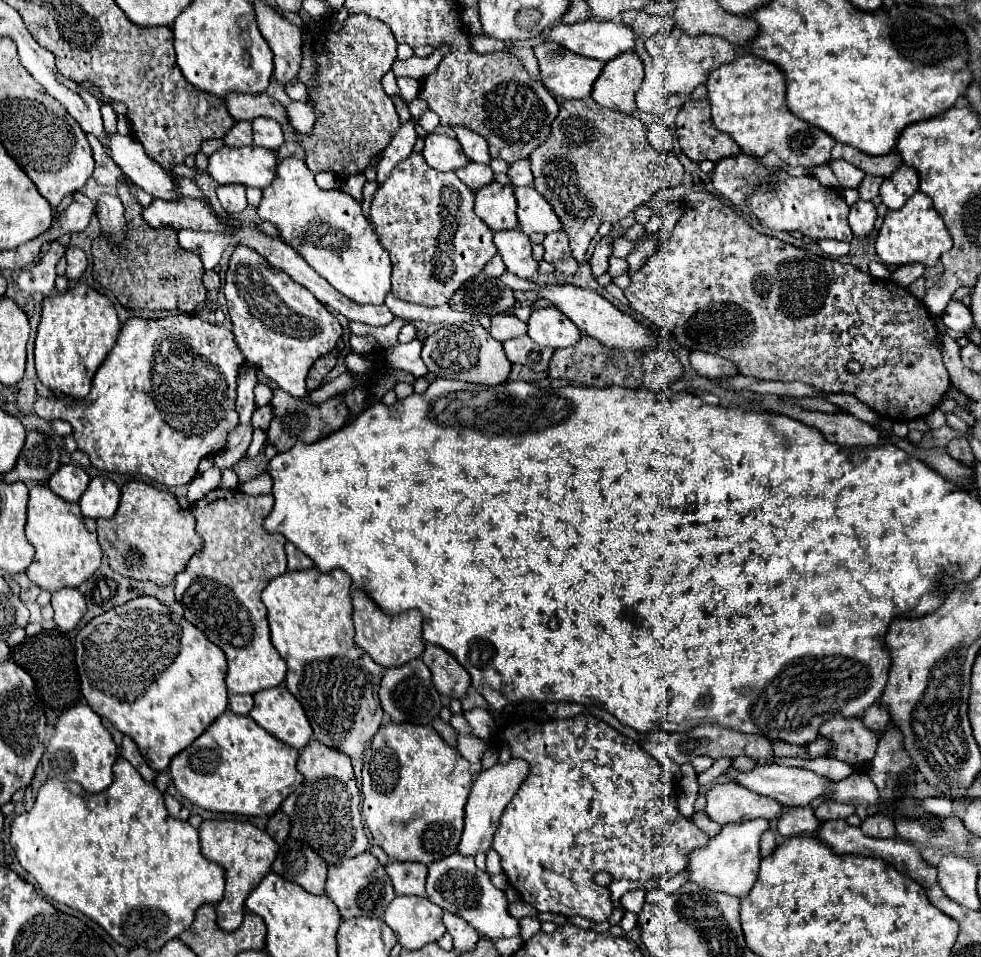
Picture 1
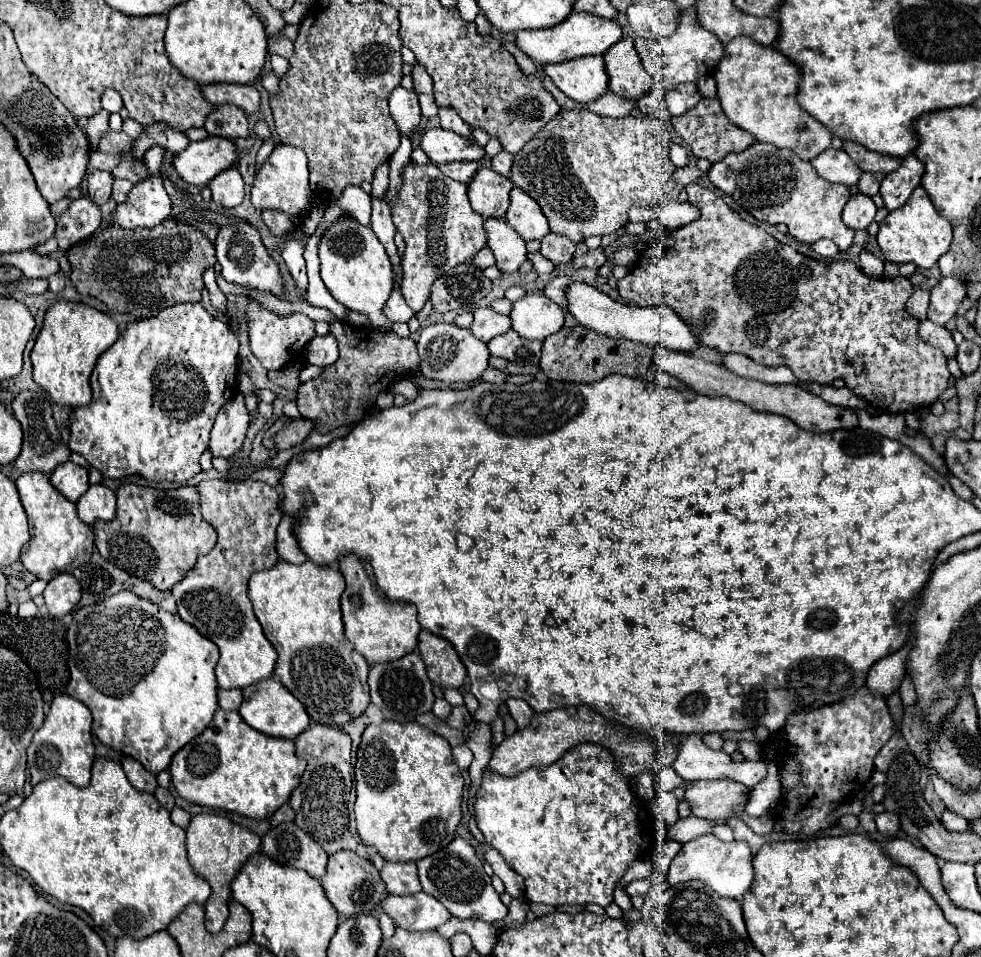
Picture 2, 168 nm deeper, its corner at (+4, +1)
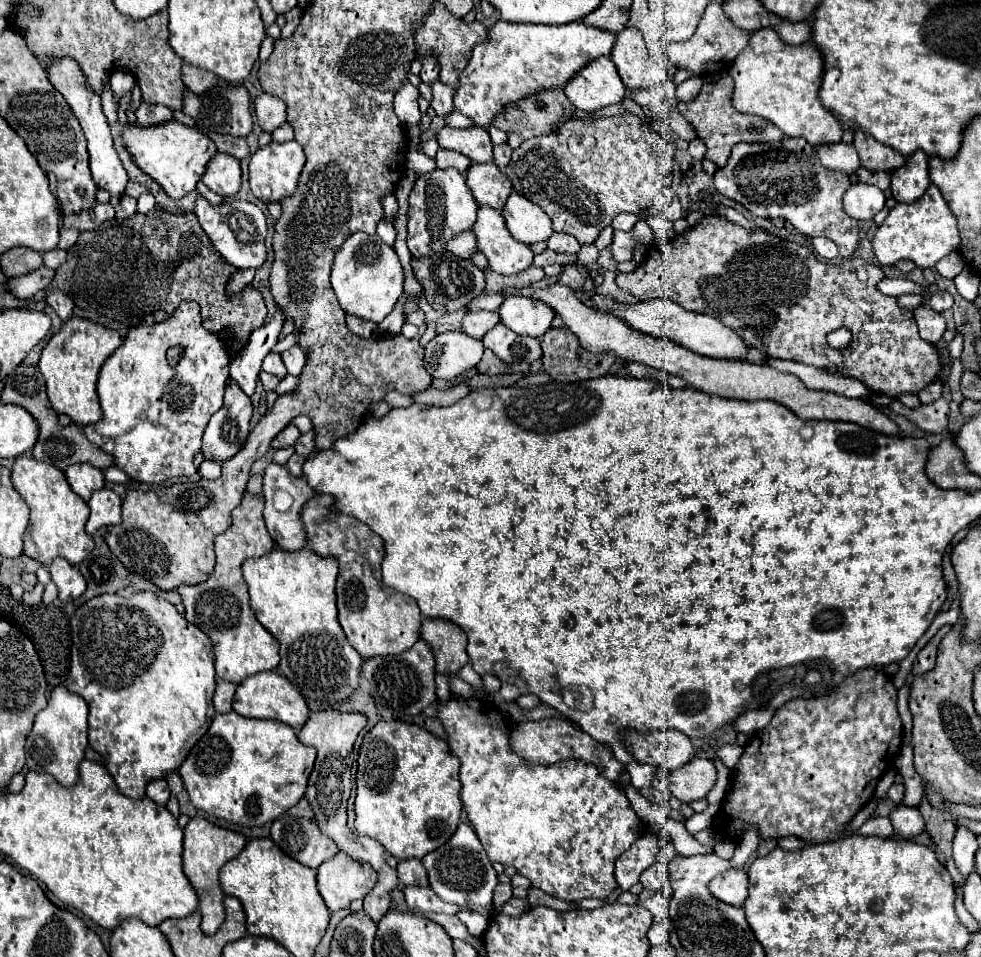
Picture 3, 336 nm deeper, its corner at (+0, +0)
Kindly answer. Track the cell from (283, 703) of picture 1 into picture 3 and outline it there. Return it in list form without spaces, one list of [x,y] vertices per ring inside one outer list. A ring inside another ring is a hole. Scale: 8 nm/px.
[[[260,672],[256,676],[250,676],[238,686],[236,698],[234,698],[234,712],[244,718],[256,718],[256,720],[276,720],[282,724],[292,726],[298,730],[310,716],[304,696],[298,692],[296,686],[292,686],[284,676],[278,672]]]

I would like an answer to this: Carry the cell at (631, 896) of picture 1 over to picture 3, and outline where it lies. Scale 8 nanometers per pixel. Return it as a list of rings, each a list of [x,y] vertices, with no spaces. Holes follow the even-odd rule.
[[[656,866],[644,870],[642,876],[640,876],[640,882],[642,882],[644,888],[648,888],[648,890],[652,890],[652,892],[656,892],[656,890],[662,888],[662,880],[660,880],[660,876],[658,876],[658,872],[656,872]]]

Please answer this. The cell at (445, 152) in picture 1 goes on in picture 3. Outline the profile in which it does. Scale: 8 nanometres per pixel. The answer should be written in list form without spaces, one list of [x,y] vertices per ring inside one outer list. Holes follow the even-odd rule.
[[[444,126],[438,136],[438,146],[468,156],[472,162],[492,162],[492,142],[484,128],[452,128]]]

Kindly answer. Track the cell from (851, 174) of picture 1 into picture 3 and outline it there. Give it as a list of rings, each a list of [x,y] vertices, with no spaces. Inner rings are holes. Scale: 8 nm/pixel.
[[[836,142],[832,144],[832,148],[818,148],[818,158],[822,166],[830,170],[840,170],[848,176],[860,168],[860,158],[856,154],[856,148],[844,142]]]

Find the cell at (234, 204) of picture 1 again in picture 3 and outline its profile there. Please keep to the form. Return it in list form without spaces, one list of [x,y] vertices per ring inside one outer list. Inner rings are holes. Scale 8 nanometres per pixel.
[[[218,152],[214,160],[208,162],[208,170],[204,172],[202,182],[222,198],[232,198],[242,186],[242,170],[238,160]]]

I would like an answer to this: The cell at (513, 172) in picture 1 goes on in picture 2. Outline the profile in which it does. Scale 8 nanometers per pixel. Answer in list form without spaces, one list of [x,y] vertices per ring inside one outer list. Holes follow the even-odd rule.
[[[500,151],[498,155],[494,155],[492,159],[492,169],[500,175],[508,175],[510,167],[512,167],[512,155],[508,151]]]

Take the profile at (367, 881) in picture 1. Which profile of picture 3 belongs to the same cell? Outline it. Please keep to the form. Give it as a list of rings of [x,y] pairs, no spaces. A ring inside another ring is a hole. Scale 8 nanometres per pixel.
[[[338,852],[332,860],[316,870],[318,890],[330,912],[348,908],[354,900],[364,898],[376,886],[376,872],[370,864],[360,864],[348,854]]]

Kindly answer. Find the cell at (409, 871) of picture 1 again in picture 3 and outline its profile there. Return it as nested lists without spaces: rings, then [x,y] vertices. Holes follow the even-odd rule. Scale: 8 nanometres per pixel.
[[[412,858],[412,860],[402,860],[396,866],[398,872],[398,880],[404,886],[428,886],[428,878],[424,872],[424,866],[420,860]]]

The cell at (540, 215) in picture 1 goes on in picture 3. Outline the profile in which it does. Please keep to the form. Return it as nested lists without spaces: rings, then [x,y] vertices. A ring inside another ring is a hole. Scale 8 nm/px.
[[[518,192],[510,194],[502,210],[502,216],[506,220],[506,228],[510,230],[510,234],[522,244],[544,242],[554,232],[546,212],[528,198],[520,196]]]

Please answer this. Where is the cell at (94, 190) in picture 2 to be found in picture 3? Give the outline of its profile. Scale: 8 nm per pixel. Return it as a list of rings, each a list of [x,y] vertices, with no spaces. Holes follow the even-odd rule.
[[[54,60],[54,64],[48,68],[48,78],[54,84],[54,88],[64,96],[64,100],[70,104],[72,112],[76,114],[84,136],[88,140],[88,154],[90,154],[90,170],[92,170],[92,178],[96,182],[96,186],[100,190],[106,190],[110,194],[110,198],[118,198],[124,194],[126,182],[128,182],[128,174],[122,166],[122,162],[118,160],[118,154],[112,146],[112,136],[110,136],[110,126],[102,114],[100,108],[100,98],[94,92],[88,92],[86,84],[84,84],[84,76],[80,76],[80,68],[76,68],[74,60]]]

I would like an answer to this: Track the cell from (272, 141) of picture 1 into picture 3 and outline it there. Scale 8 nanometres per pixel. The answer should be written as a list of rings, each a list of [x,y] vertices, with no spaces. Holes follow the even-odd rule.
[[[260,94],[254,102],[258,124],[264,132],[274,132],[286,122],[286,104],[270,94]]]

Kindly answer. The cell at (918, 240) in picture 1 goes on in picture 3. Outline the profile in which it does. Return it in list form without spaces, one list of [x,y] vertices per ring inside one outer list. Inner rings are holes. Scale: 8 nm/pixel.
[[[934,184],[928,186],[920,200],[912,204],[896,204],[872,240],[874,254],[882,266],[892,266],[898,260],[912,260],[922,270],[934,268],[936,262],[954,252],[958,244],[960,234],[956,218]]]

